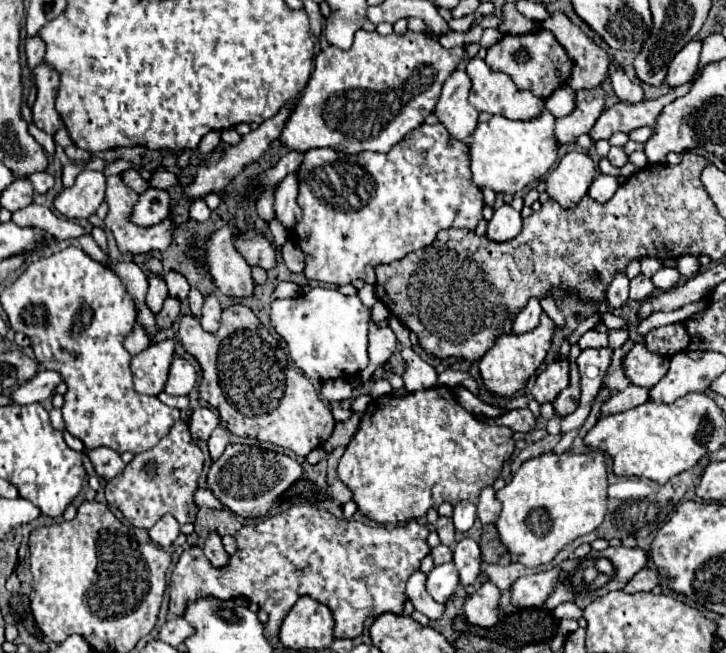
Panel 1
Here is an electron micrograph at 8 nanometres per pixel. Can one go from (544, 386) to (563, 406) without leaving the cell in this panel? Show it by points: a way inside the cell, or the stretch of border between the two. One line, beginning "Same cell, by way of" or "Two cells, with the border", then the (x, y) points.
Two cells, with the border (553, 404), (553, 401), (555, 401), (557, 395), (559, 395), (559, 393), (563, 389), (566, 389), (569, 384), (568, 358)

